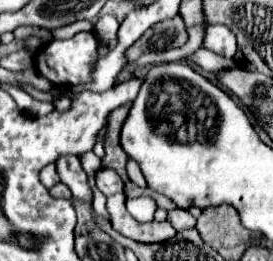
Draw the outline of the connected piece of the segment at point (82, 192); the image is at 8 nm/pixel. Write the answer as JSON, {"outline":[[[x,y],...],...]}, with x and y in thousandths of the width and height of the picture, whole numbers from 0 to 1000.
{"outline":[[[223,598],[209,621],[209,659],[231,705],[253,713],[275,759],[333,774],[333,720],[319,705],[319,667],[297,644],[297,621],[282,598]]]}

